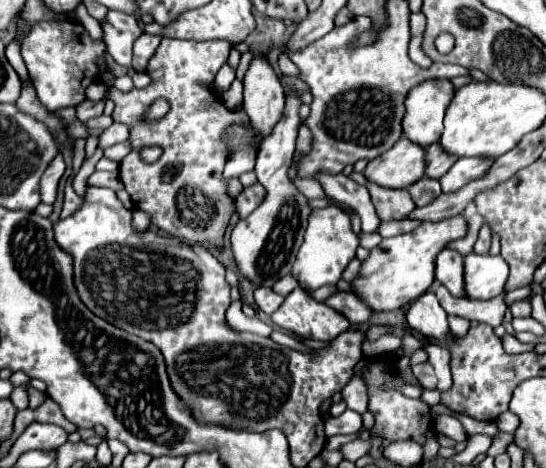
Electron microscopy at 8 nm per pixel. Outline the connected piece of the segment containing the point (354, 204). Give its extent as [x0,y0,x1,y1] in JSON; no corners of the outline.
[313,172,381,232]

